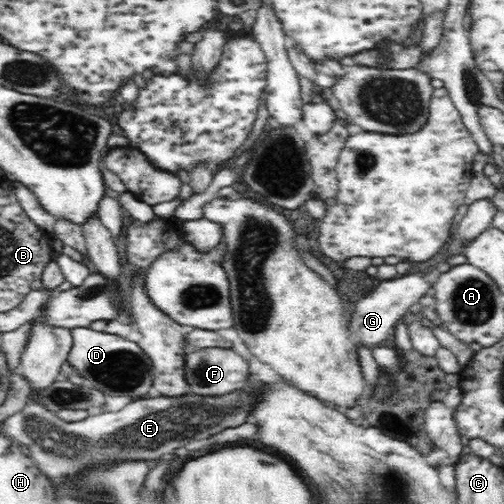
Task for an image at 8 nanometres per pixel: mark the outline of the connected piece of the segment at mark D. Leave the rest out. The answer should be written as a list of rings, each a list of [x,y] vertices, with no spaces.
[[[90,327],[71,330],[73,348],[67,362],[76,374],[99,386],[108,396],[132,396],[144,398],[153,386],[153,367],[138,343],[122,337],[96,332]]]

